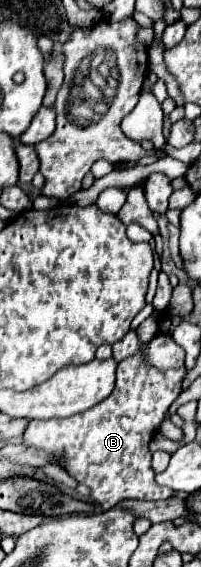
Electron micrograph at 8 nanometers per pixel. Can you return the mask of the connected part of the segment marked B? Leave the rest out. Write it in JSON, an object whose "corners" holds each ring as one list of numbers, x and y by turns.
{"corners":[[141,357,123,359,117,365,117,385,107,399,103,399,93,409,87,409,87,411,67,417,67,419,49,419,49,421,33,419,33,421,29,421,27,429,23,431,23,445,35,447,53,459,59,459,57,463,61,463,63,469,77,483,83,483,91,489,91,499,97,501,103,507,103,511,115,507,119,501,125,501,125,499,153,501,169,499,173,495,173,491,169,487,159,487,153,481,155,471,151,469,149,441,153,439,161,421,165,419,169,405,181,393,183,375,185,375,185,369,169,369,169,371,149,369,145,365,145,361,141,361]]}

